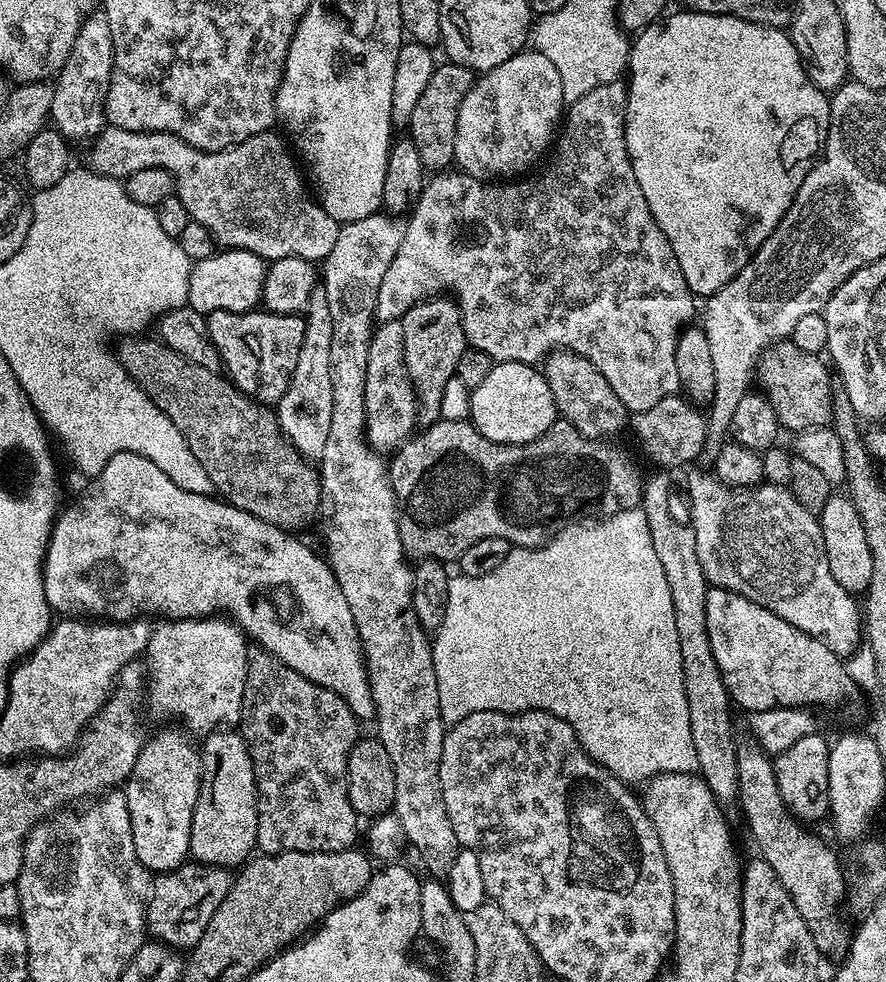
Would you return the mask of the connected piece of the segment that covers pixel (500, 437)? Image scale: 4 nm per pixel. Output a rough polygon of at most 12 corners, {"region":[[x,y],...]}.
{"region":[[493,363],[471,389],[490,442],[537,440],[558,418],[539,367]]}

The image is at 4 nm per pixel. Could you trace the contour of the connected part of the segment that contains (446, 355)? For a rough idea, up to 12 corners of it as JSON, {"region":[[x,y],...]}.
{"region":[[447,295],[400,319],[419,423],[435,424],[469,347]]}

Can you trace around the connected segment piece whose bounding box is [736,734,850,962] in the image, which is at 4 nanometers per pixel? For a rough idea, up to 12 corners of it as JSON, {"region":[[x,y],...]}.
{"region":[[737,739],[738,805],[821,957],[848,954],[846,872],[788,811],[773,757]]}

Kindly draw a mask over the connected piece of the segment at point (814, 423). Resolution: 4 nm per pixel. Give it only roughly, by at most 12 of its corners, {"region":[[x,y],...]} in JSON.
{"region":[[777,340],[755,379],[789,433],[831,425],[834,376]]}

